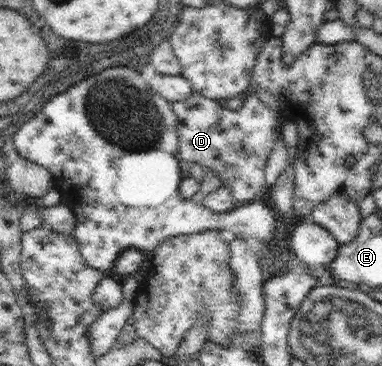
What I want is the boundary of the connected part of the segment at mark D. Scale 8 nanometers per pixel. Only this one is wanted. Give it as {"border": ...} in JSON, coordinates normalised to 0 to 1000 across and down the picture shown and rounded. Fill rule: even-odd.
{"border":[[[505,249],[484,273],[450,281],[469,363],[469,434],[558,462],[581,508],[605,516],[618,566],[652,557],[696,514],[691,464],[725,383],[738,377],[738,317],[725,317],[668,260],[649,251],[626,301],[602,301],[584,279]]]}

